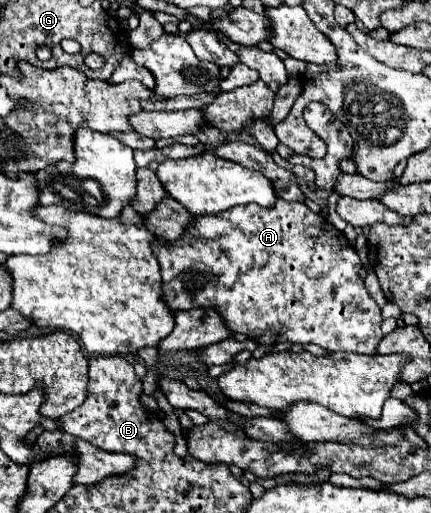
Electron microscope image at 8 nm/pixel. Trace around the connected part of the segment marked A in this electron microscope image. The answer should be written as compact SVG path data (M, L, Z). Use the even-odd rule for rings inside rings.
M277 200L273 208L259 208L259 204L245 204L239 208L229 208L227 212L221 212L219 216L195 216L195 224L191 224L191 232L179 240L179 244L167 244L167 240L155 240L155 258L159 260L161 268L161 280L163 280L163 298L167 300L167 308L171 310L193 310L193 308L213 308L225 322L225 326L231 332L245 334L247 338L255 340L257 344L283 344L283 342L299 342L307 344L313 342L329 352L357 352L357 354L375 354L377 344L383 338L381 332L381 310L375 304L375 300L367 294L363 280L359 278L361 260L355 252L355 248L349 244L347 236L339 232L335 226L327 222L325 216L309 210L303 202L287 202Z

